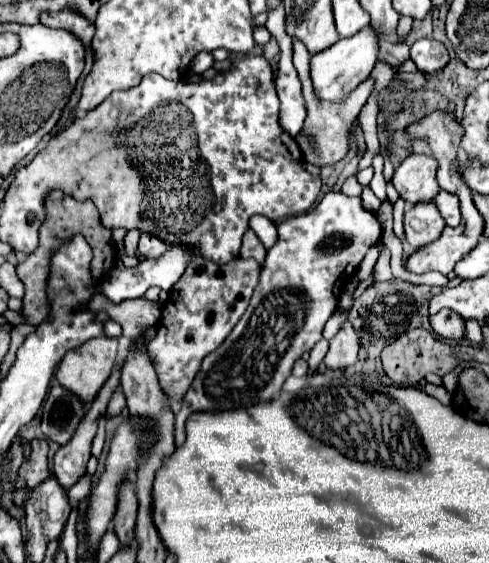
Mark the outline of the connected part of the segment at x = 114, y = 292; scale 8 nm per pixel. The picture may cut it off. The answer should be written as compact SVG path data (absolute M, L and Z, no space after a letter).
M168 247L168 251L166 251L160 259L144 259L144 261L140 261L140 263L138 263L136 267L132 267L132 269L126 269L122 263L118 263L118 265L110 271L108 279L102 283L102 293L104 293L112 303L122 303L122 301L126 301L126 299L144 297L144 293L146 293L150 287L154 287L154 285L158 285L158 287L164 289L164 291L170 291L172 285L174 285L174 283L180 279L180 275L184 273L188 259L190 259L190 255L188 255L188 251L184 251L184 247Z

